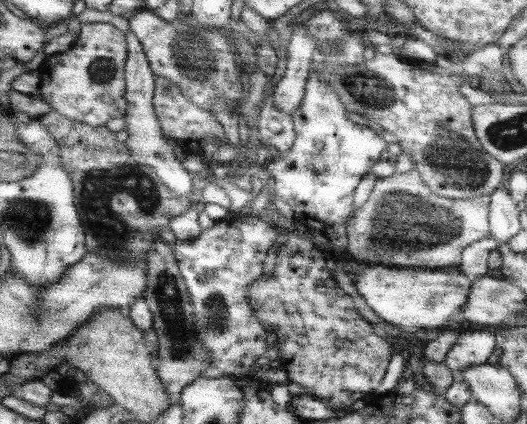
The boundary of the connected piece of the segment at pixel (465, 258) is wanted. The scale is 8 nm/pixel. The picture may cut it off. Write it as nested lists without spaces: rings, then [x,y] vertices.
[[[485,237],[465,246],[459,255],[458,269],[473,281],[487,272],[487,256],[498,244],[492,238]]]

